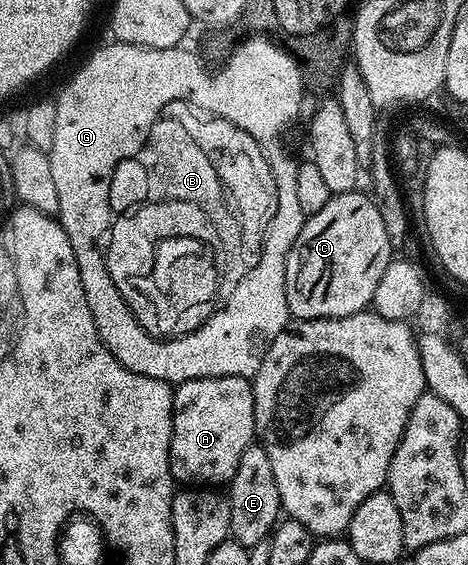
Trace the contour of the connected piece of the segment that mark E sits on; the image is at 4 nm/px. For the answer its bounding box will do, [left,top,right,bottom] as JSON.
[227,444,283,548]

